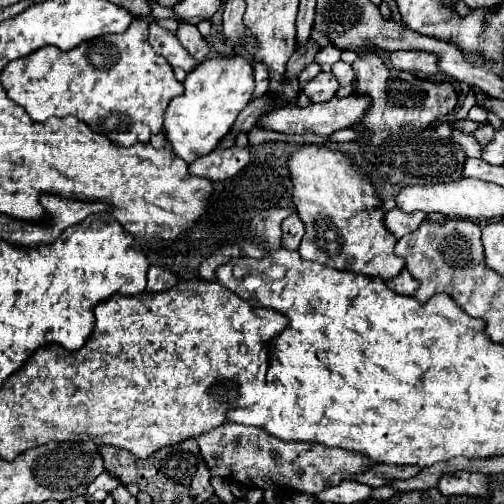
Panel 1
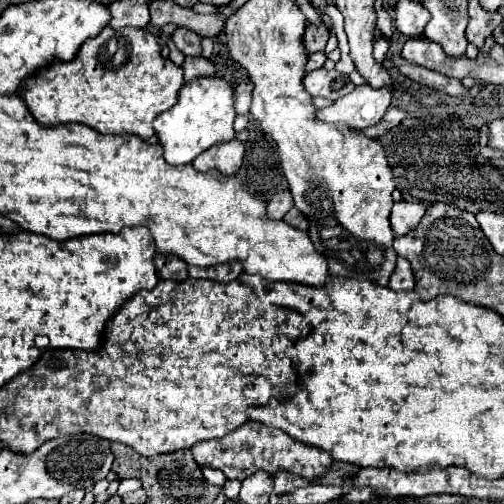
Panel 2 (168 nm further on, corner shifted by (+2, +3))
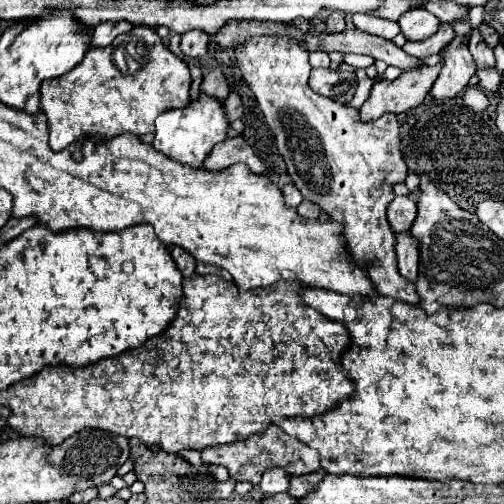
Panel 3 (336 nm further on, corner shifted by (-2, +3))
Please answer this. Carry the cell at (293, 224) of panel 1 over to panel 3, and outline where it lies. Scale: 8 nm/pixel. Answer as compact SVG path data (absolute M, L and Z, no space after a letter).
M302 201L298 207L296 207L296 211L298 211L298 215L300 217L304 217L304 219L318 219L318 221L326 221L328 217L326 217L326 213L322 213L314 203L310 203L310 201Z

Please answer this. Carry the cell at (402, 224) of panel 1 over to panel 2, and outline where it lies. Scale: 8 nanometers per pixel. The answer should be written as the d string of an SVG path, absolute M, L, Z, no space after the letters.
M396 201L390 213L390 225L392 225L394 235L398 237L412 231L420 223L424 213L426 213L426 205L420 201L412 201L412 203Z

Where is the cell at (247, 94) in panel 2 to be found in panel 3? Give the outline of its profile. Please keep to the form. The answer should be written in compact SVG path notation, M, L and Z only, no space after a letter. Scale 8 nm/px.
M230 93L224 101L224 109L226 109L226 115L230 121L236 121L242 117L242 111L244 111L244 105L242 105L242 99L236 95L236 93Z

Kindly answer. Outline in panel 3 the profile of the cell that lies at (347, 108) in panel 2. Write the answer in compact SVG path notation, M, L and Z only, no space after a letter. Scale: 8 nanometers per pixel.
M440 63L416 71L412 69L408 73L402 73L394 81L376 81L370 97L358 109L360 121L374 121L384 113L404 113L412 107L418 107L430 93L438 73Z

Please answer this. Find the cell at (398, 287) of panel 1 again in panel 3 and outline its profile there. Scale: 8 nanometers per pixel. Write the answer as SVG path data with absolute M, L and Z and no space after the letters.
M408 231L396 235L396 239L398 239L396 255L398 255L400 275L414 283L418 277L418 245L416 241L412 241L412 237L408 237Z

